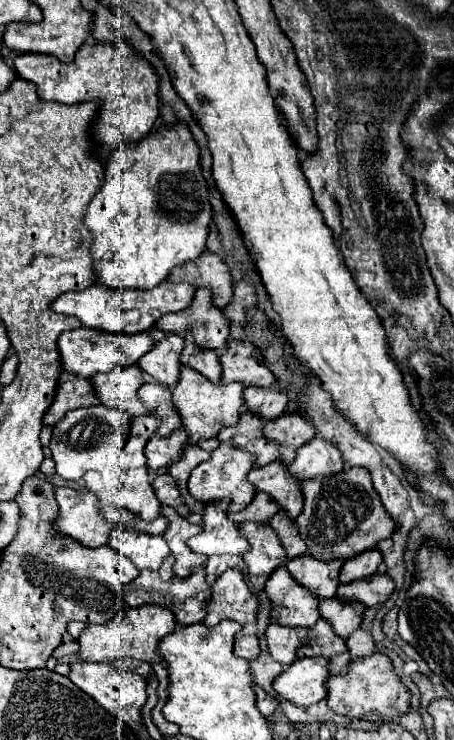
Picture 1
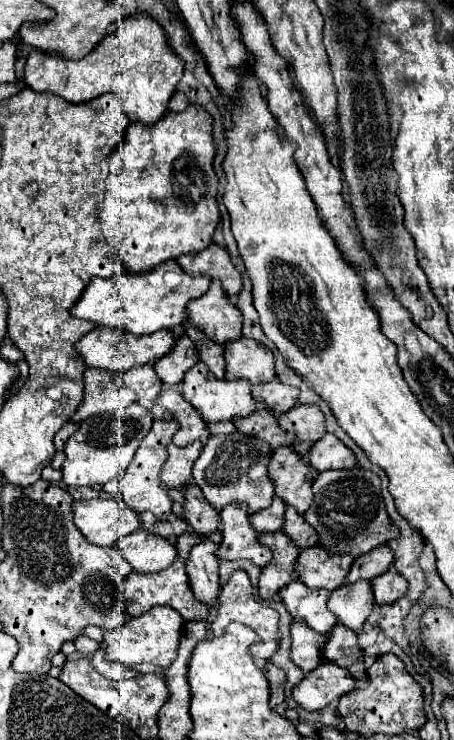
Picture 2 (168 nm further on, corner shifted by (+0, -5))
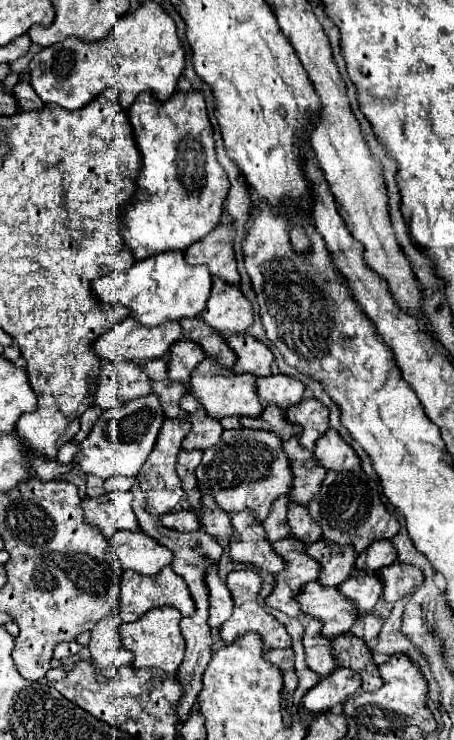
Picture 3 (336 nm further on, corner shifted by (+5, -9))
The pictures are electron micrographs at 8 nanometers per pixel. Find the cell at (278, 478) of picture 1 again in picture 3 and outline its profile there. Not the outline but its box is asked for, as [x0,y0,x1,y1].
[282,437,326,505]

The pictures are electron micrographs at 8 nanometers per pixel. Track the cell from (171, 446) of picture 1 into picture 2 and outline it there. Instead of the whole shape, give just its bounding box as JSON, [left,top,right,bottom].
[163,441,203,491]

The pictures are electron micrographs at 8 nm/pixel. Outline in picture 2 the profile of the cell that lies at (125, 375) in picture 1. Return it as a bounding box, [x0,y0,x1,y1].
[119,365,171,419]

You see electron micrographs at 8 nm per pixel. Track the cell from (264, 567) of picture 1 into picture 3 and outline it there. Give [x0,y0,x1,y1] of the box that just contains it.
[266,535,320,617]

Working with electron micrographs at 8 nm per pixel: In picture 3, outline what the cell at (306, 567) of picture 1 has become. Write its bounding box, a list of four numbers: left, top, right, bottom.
[306,539,356,587]

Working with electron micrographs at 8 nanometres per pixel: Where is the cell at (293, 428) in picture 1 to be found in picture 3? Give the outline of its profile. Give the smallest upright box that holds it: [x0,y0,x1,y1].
[286,397,328,451]

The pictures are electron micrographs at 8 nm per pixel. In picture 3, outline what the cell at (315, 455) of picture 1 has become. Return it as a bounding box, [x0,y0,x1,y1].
[314,429,358,471]

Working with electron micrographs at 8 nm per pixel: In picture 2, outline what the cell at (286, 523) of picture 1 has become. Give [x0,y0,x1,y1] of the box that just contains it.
[283,507,317,549]

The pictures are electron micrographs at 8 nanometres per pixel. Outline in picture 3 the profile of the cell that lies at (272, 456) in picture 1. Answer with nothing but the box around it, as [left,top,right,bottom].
[240,405,300,441]

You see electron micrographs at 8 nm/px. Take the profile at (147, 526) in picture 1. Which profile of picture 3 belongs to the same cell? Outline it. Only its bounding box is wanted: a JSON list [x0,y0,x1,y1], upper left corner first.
[160,511,200,531]

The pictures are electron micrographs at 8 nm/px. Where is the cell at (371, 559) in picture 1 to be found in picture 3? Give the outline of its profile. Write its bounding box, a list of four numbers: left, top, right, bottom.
[354,541,396,573]

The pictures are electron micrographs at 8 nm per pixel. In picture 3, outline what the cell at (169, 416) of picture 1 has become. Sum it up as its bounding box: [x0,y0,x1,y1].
[180,393,222,451]

